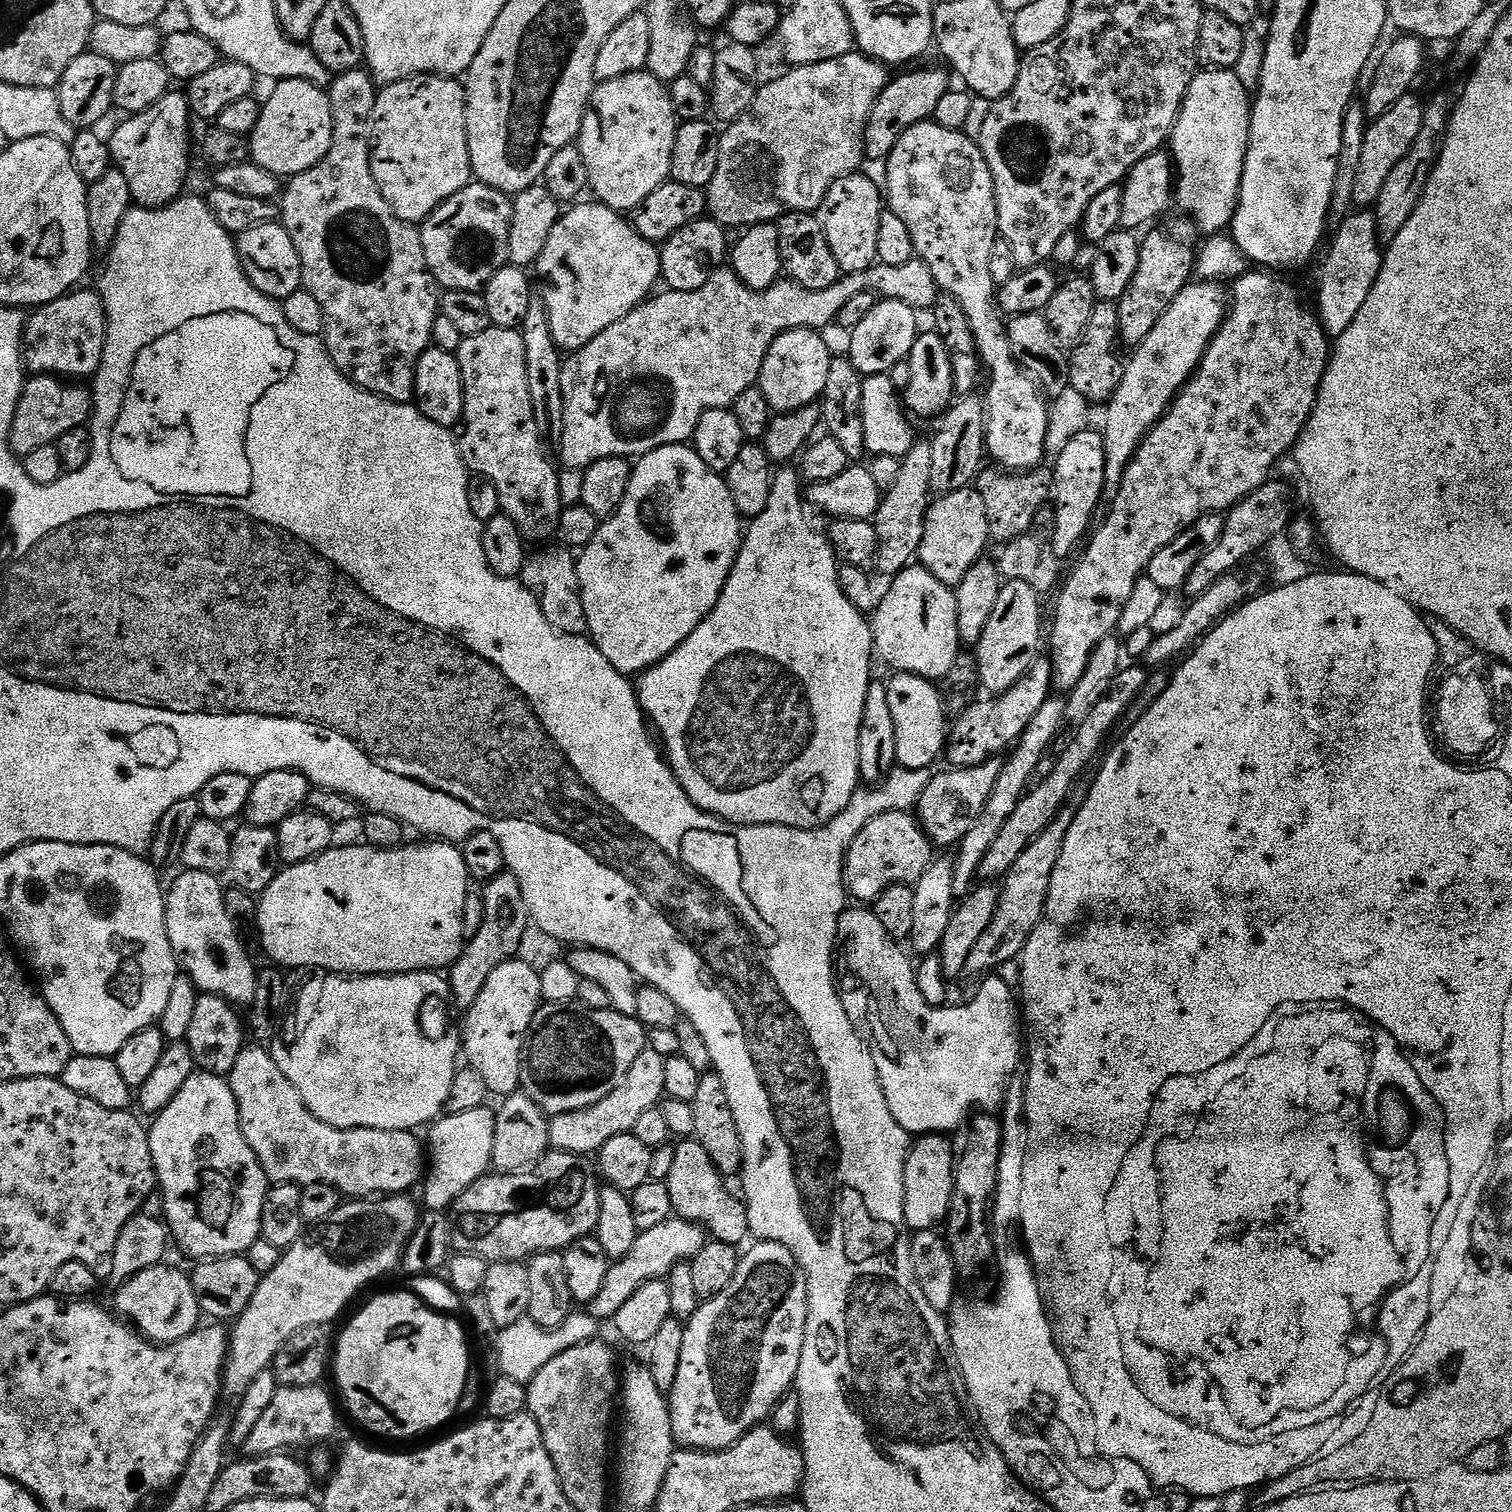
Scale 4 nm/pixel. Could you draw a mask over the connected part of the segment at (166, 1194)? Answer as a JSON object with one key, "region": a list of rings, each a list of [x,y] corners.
{"region":[[[198,1070],[190,1078],[186,1078],[186,1086],[182,1086],[182,1090],[178,1090],[178,1094],[174,1094],[174,1102],[170,1102],[170,1106],[166,1106],[166,1110],[159,1112],[153,1120],[156,1121],[150,1124],[148,1141],[150,1142],[152,1161],[156,1167],[156,1183],[164,1198],[164,1220],[167,1223],[171,1239],[175,1243],[176,1240],[180,1243],[180,1248],[186,1255],[196,1256],[195,1259],[197,1261],[210,1260],[218,1256],[239,1256],[247,1253],[248,1249],[254,1246],[256,1240],[261,1239],[262,1210],[268,1197],[270,1181],[262,1170],[254,1150],[250,1150],[250,1146],[242,1134],[238,1102],[234,1098],[232,1087],[229,1086],[227,1079],[222,1076],[216,1076],[212,1072]]]}

